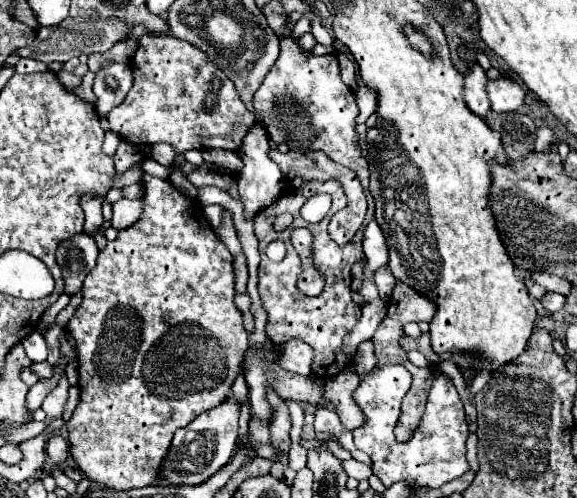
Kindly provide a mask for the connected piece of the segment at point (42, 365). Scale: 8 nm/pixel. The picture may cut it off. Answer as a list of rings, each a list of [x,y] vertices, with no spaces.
[[[39,362],[39,364],[31,364],[31,372],[39,378],[39,380],[47,380],[53,376],[53,368],[49,366],[49,362]]]

